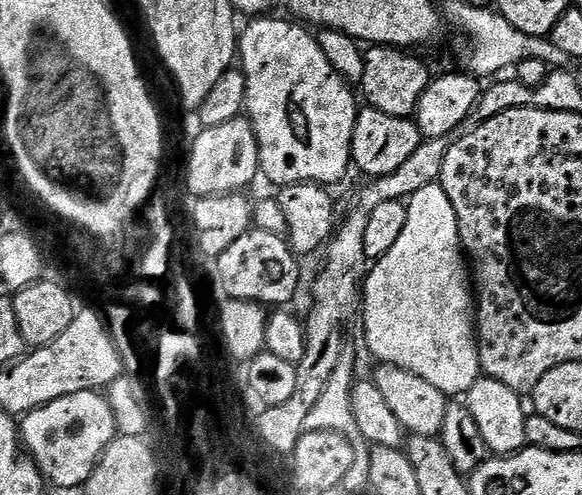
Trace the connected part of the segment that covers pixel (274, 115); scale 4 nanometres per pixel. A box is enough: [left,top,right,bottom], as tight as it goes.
[239,17,359,188]

